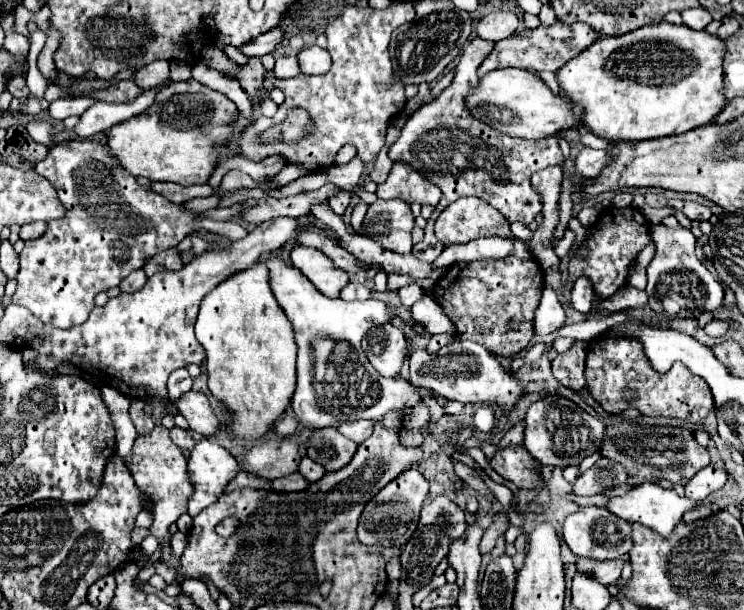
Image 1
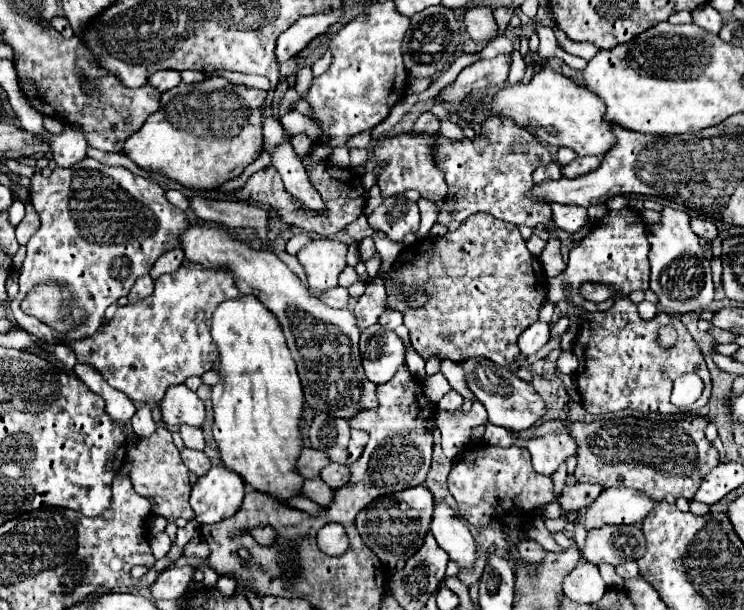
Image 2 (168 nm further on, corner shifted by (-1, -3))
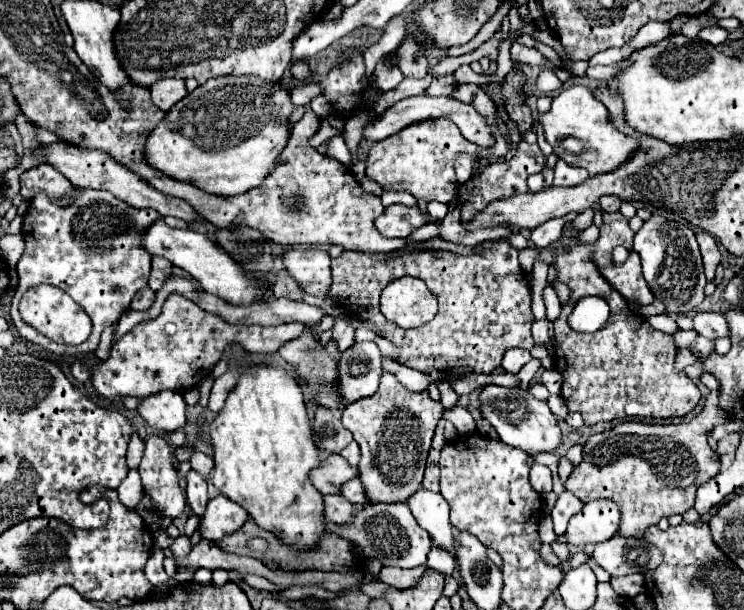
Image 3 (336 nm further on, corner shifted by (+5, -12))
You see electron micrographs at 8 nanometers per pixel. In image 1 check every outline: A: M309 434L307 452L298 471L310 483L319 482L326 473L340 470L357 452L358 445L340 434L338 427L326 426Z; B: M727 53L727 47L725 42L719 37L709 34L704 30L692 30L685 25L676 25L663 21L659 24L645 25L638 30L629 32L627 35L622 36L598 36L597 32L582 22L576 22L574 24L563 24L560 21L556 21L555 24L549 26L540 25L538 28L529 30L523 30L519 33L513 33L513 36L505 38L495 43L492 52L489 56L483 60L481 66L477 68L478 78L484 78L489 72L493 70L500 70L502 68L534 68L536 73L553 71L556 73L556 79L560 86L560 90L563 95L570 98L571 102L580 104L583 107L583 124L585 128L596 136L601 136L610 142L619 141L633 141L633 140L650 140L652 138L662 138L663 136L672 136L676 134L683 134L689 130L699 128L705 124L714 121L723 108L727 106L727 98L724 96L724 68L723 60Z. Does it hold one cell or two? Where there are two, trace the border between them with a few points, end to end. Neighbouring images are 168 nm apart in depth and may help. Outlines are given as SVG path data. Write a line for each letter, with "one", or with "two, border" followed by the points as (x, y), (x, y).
A: two, border (305, 455), (320, 463), (327, 472)
B: two, border (599, 36), (577, 54), (555, 72)

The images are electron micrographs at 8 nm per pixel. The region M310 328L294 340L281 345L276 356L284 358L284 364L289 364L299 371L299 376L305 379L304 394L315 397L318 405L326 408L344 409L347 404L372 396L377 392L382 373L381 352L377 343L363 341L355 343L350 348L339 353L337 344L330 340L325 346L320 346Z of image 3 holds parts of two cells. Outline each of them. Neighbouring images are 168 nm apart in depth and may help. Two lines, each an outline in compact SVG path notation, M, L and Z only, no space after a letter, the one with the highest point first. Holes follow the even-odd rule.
M310 328L305 329L303 333L294 340L289 340L281 345L276 356L284 358L284 364L289 364L299 371L299 376L305 379L304 394L315 397L318 405L326 408L344 409L345 401L338 394L338 376L337 363L341 353L339 353L337 344L330 340L325 346L320 346L318 339L314 338Z
M355 343L341 352L337 363L338 394L347 404L377 392L382 373L381 352L377 343Z

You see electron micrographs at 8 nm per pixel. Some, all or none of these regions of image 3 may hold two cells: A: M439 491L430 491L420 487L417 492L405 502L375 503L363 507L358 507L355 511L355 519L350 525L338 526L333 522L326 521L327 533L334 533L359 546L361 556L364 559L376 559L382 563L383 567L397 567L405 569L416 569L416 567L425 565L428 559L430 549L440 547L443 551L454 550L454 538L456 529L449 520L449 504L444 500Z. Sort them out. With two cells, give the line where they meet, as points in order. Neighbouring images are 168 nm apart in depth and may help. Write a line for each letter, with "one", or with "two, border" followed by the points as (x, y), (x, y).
A: two, border (405, 502), (410, 514), (427, 533), (434, 545)

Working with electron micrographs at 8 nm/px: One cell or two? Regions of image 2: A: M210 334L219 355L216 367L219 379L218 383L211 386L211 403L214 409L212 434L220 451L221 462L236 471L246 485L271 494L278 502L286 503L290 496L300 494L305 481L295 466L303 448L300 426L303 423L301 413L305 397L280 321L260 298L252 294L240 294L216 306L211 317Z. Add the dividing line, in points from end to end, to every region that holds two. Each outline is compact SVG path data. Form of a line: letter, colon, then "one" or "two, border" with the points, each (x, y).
A: one

